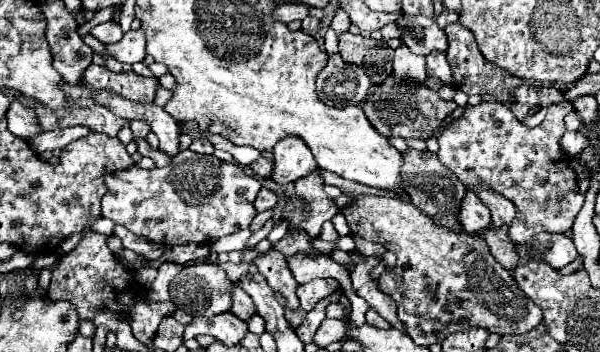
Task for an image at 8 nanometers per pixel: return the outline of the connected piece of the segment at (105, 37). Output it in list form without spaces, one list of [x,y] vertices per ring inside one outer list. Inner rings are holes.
[[[109,20],[109,22],[105,22],[105,24],[95,26],[89,34],[93,34],[95,38],[99,38],[103,44],[119,42],[119,40],[121,40],[121,36],[123,36],[121,26],[119,26],[119,22],[115,22],[115,20]]]

